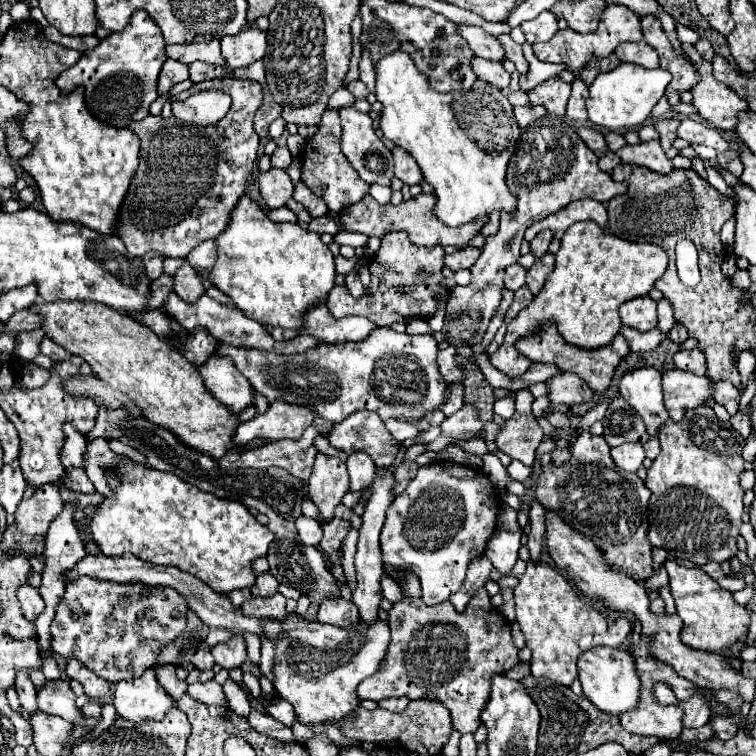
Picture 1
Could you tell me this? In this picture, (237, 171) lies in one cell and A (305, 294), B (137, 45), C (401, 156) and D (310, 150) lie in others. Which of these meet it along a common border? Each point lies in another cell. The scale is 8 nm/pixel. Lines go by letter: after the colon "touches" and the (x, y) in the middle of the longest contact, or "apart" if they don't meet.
A: touches (230, 216)
B: touches (138, 121)
C: apart
D: apart

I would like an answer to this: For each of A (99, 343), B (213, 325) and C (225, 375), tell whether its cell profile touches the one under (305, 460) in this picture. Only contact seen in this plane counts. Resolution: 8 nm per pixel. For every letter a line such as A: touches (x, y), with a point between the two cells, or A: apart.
A: touches (228, 451)
B: apart
C: apart

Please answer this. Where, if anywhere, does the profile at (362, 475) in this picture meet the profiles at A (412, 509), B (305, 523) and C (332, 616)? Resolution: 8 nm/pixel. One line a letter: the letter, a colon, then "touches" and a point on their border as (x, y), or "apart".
A: apart
B: apart
C: apart

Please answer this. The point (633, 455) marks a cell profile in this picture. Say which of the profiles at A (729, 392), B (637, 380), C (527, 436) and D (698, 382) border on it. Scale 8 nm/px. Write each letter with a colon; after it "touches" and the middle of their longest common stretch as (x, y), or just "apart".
A: apart
B: touches (644, 450)
C: apart
D: apart

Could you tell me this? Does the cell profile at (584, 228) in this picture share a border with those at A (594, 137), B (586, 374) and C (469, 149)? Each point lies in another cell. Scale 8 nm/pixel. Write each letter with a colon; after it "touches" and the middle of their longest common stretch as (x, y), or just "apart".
A: apart
B: touches (561, 337)
C: apart

